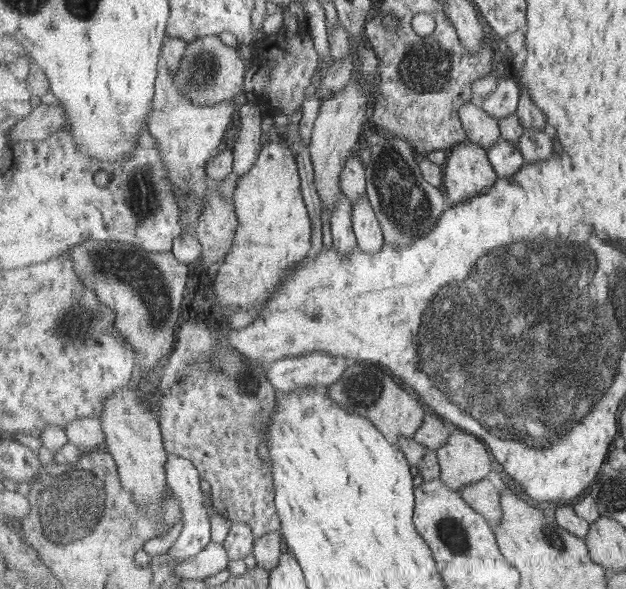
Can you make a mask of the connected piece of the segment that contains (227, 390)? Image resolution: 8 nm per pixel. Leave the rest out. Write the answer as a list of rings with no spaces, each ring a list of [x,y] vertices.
[[[191,315],[188,321],[181,325],[180,331],[177,332],[176,351],[169,355],[159,383],[159,392],[161,393],[159,413],[161,415],[160,423],[163,431],[164,447],[170,454],[174,453],[189,459],[198,468],[200,479],[209,483],[216,513],[224,514],[224,517],[231,519],[234,524],[242,522],[252,525],[256,538],[281,529],[281,519],[275,504],[276,484],[274,483],[274,474],[272,474],[272,461],[260,459],[260,445],[266,440],[266,427],[268,427],[270,417],[274,413],[274,405],[276,405],[276,389],[272,383],[269,383],[268,376],[265,375],[266,369],[267,367],[262,365],[250,365],[246,359],[242,359],[240,353],[236,353],[232,347],[226,345],[226,341],[222,341],[221,335],[216,335],[210,327],[207,327],[204,320],[198,321],[195,316]]]

